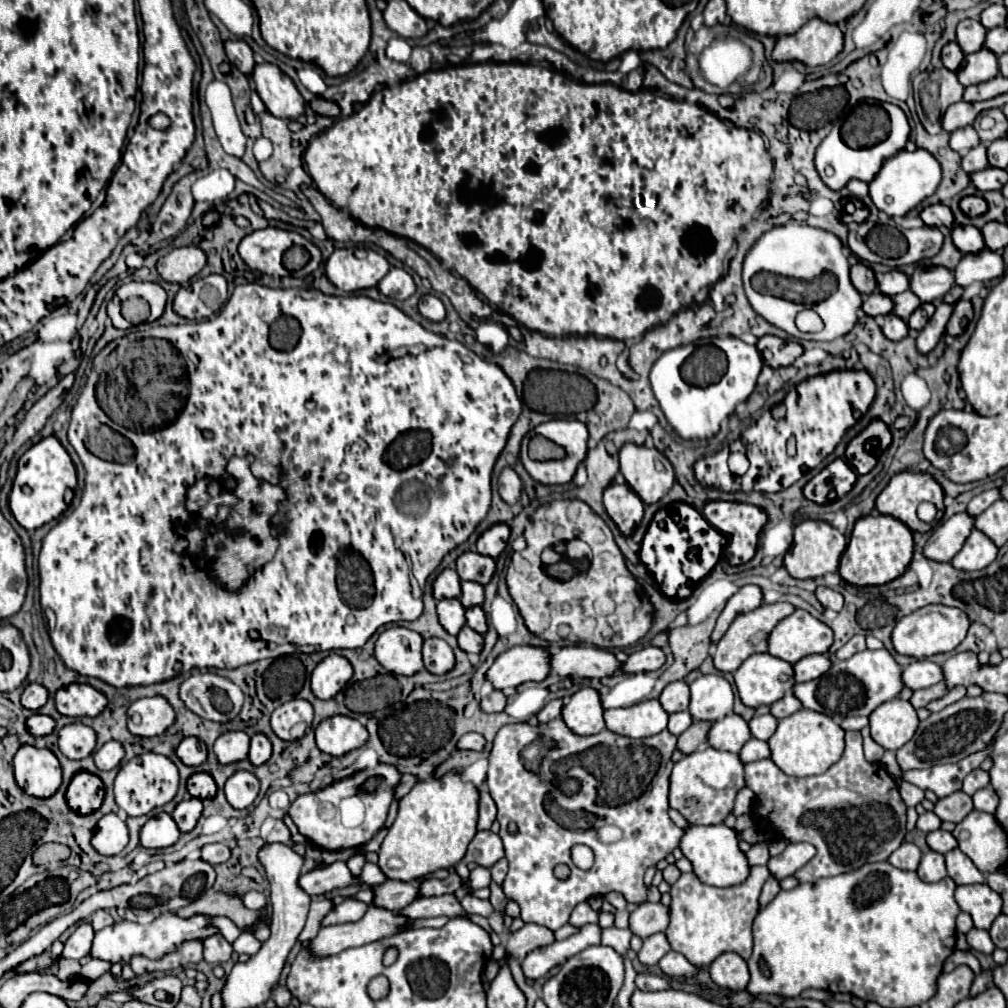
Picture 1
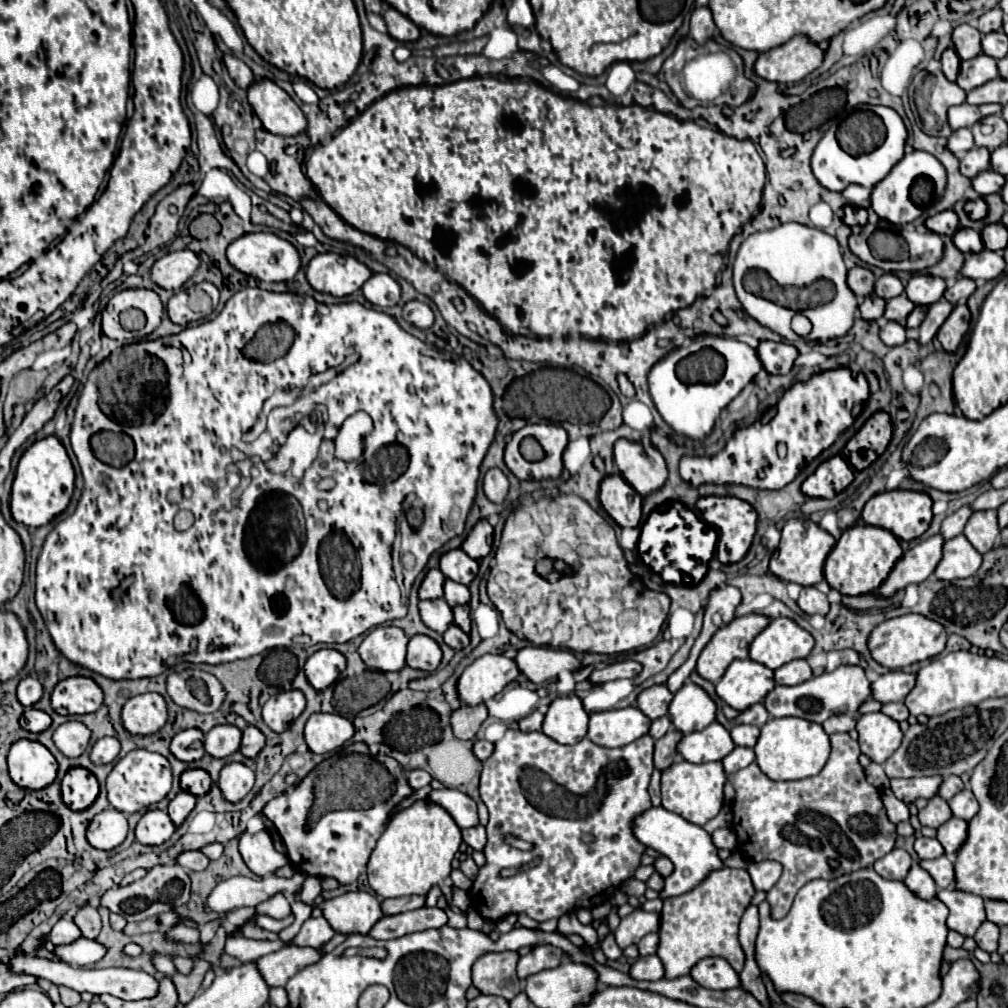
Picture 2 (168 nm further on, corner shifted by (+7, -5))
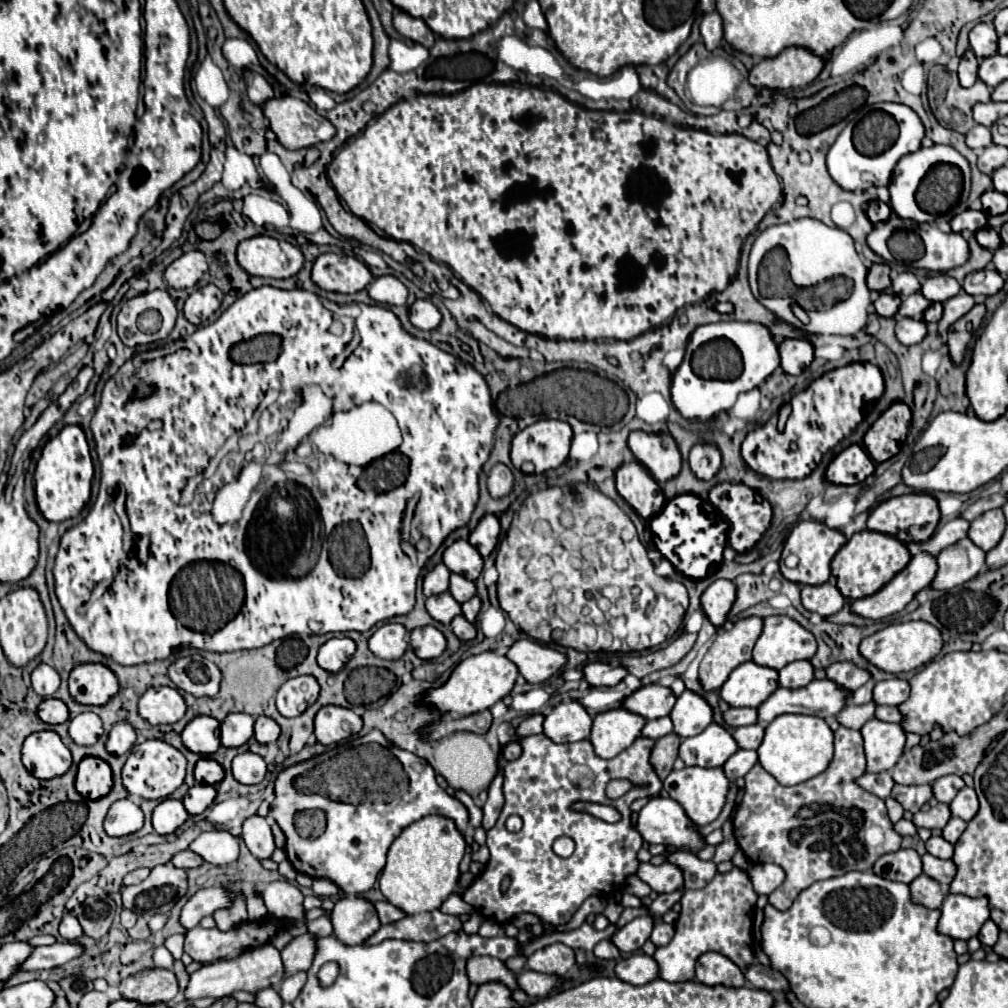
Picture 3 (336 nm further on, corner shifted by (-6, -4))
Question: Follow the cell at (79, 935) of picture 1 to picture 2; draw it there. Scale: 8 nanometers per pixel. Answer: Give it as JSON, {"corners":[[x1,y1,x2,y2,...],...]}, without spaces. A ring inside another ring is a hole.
{"corners":[[62,918,58,920,58,924,52,928,50,932,50,942,54,946,64,946,64,944,72,944,74,940,78,940,82,936,82,932,78,930,78,926,70,920,70,918]]}

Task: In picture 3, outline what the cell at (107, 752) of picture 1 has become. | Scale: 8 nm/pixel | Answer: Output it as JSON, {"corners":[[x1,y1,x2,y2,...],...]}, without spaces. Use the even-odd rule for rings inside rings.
{"corners":[[117,721,109,731,109,739,105,743,109,753,125,755,135,745,135,729,127,721]]}

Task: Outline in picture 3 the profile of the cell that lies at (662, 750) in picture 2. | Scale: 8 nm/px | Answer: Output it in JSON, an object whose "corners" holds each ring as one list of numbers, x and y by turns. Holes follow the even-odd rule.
{"corners":[[669,733,669,735,655,741,655,745,651,749,649,763,651,763,651,767,655,769,655,773,661,781,671,773,673,761,677,759,679,745,681,745,681,739,675,733]]}

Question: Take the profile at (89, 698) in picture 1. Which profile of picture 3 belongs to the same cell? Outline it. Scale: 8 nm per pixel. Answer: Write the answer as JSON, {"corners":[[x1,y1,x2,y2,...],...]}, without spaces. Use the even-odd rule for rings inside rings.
{"corners":[[83,663,71,671,69,691,77,703,105,705,117,691,117,675,103,663]]}

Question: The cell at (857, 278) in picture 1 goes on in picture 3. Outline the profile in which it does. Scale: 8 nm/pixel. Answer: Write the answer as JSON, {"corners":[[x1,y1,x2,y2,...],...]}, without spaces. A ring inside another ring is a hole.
{"corners":[[875,263,869,269,867,275,867,285,871,291,887,291,891,287,891,277,889,277,889,265,887,263]]}

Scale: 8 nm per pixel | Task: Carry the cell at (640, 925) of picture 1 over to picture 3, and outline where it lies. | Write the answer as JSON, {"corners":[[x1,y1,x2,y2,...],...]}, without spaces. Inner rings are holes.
{"corners":[[635,917,633,921,629,921,625,927,617,929,611,937,613,945,623,951,623,953,631,953,643,947,643,943,649,939,651,929,653,929,653,919,651,917]]}

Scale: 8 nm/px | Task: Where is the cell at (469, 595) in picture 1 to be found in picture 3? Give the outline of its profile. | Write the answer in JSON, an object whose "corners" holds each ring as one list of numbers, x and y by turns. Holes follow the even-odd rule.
{"corners":[[451,573,449,593,453,595,453,599,455,599,457,603,469,601,469,599,475,595,475,583,469,581,469,579,465,579,465,577,459,575,459,573]]}

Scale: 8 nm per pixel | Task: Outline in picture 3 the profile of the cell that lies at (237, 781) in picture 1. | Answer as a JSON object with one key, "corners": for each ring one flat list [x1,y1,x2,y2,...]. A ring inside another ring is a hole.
{"corners":[[245,751,245,753,239,753,235,759,233,759,233,777,239,781,239,783,245,783,245,785,255,785,255,783,261,783,263,777,265,777,265,761,263,757,251,753,251,751]]}

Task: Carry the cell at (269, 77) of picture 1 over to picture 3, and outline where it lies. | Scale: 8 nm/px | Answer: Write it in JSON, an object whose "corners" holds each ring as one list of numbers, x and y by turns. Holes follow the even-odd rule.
{"corners":[[293,97,267,101,263,113,269,119,269,127,277,135,277,141,285,149,313,147,335,135,331,121,317,115,305,101]]}

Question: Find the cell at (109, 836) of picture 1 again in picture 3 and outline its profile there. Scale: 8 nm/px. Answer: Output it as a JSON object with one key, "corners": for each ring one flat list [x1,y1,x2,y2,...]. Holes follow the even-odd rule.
{"corners":[[119,799,111,805,105,817,105,831,109,837,123,837,143,827,143,811,137,801]]}

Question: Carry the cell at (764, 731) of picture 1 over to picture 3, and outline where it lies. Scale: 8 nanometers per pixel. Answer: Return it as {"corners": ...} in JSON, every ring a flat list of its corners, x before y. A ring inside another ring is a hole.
{"corners":[[759,723,737,727,735,731,731,731,733,739,737,741,737,745,741,749,757,749,761,745,761,741,763,741,763,733,765,733,765,729]]}

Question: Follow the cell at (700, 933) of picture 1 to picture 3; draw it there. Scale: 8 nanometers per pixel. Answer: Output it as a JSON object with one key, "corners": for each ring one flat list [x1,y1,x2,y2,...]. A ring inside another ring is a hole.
{"corners":[[737,867,723,875,717,873,703,889,685,889,681,897,683,909,679,913,679,919,675,921,675,937,667,945,657,947,657,951,653,953,653,959,659,967,659,977,673,983,695,979,695,961,707,951,717,951,729,957,741,969,743,965,749,965,753,961,751,923,755,901,757,893,751,889,747,873]]}

